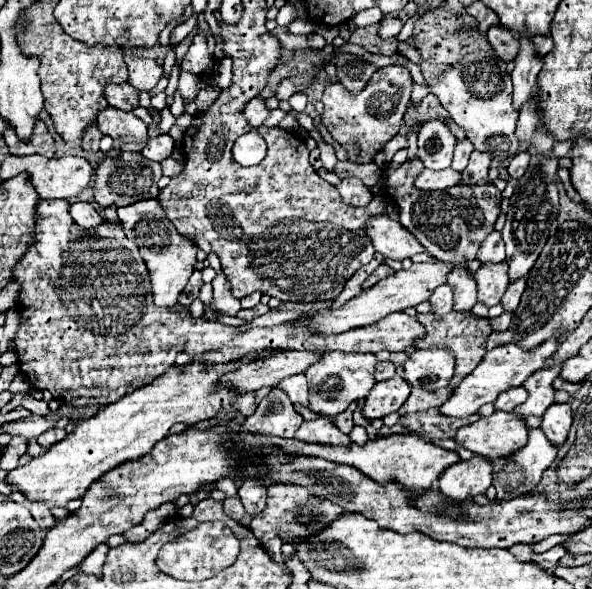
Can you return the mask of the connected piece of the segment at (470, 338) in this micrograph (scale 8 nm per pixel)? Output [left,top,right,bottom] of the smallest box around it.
[415,311,491,387]

